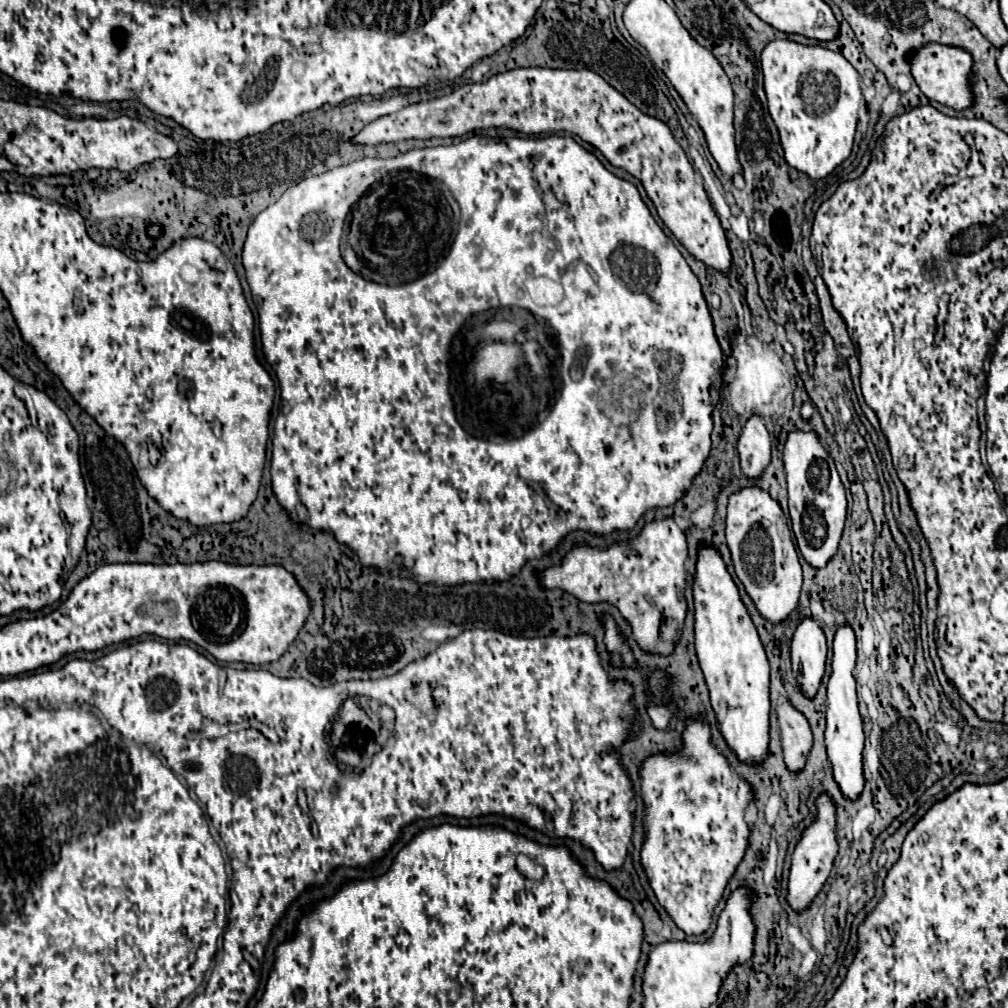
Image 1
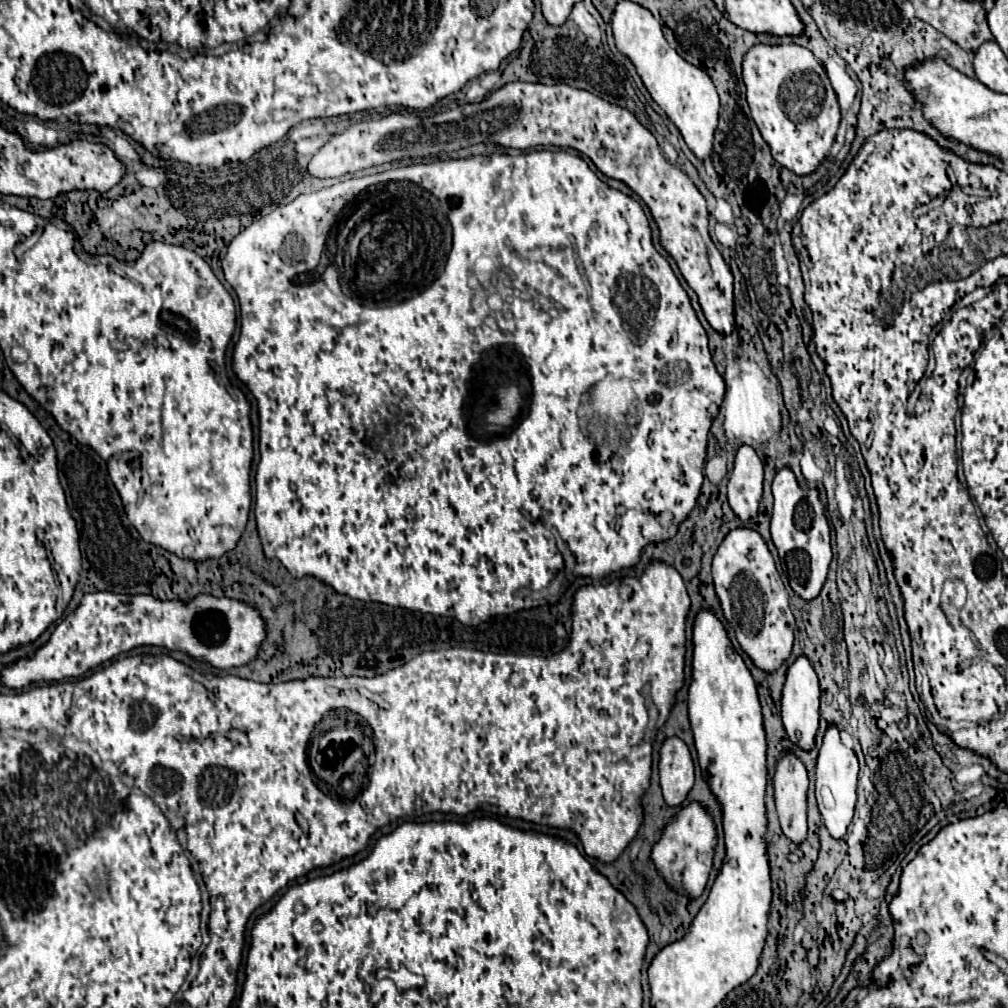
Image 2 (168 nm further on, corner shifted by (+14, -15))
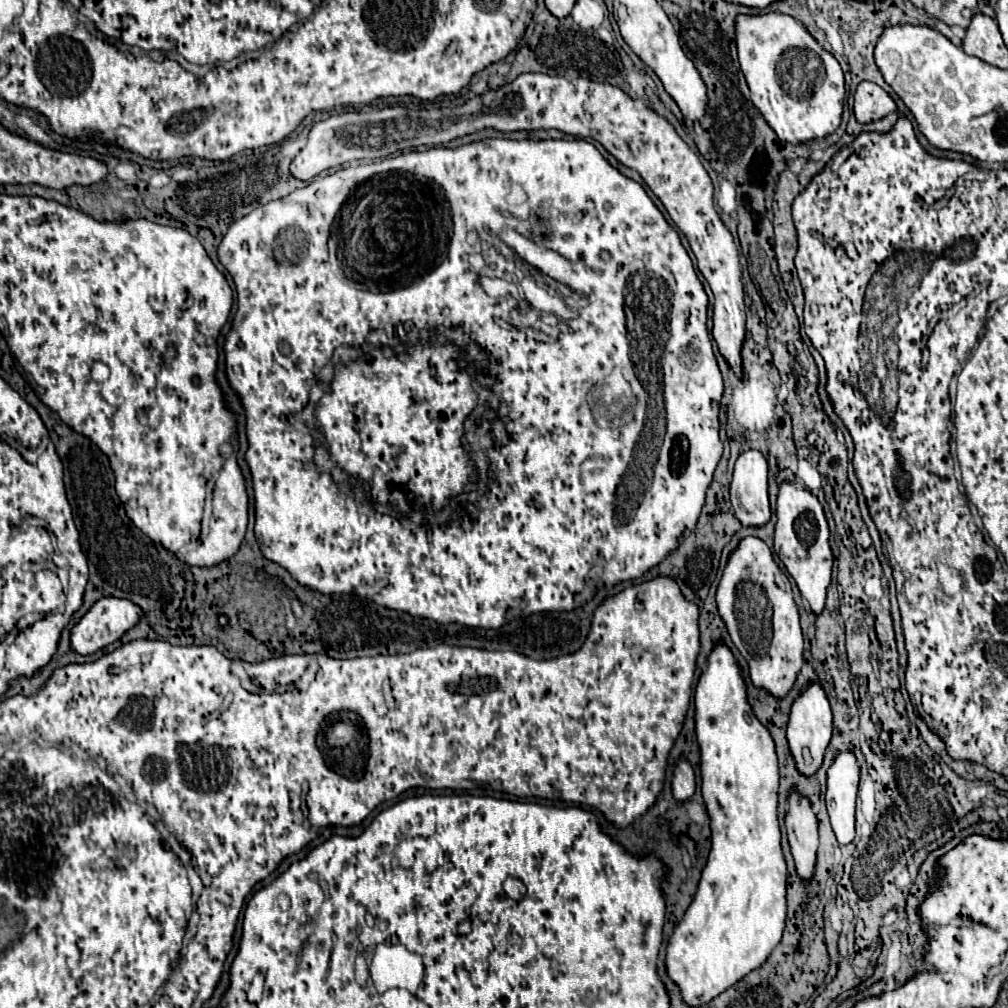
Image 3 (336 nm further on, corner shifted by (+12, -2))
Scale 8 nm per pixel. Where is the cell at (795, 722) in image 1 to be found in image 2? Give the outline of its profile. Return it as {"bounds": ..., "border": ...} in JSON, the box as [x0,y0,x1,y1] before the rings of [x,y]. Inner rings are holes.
{"bounds":[774,756,808,846],"border":[[[782,756],[774,776],[776,810],[784,836],[800,846],[808,834],[806,820],[808,776],[804,764],[796,756]]]}

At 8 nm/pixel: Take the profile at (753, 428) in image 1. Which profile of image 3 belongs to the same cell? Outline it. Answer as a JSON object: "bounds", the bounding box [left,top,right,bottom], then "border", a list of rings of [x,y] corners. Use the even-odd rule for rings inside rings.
{"bounds":[730,449,770,525],"border":[[[748,449],[736,459],[730,501],[742,525],[764,525],[770,519],[768,463],[760,451]]]}

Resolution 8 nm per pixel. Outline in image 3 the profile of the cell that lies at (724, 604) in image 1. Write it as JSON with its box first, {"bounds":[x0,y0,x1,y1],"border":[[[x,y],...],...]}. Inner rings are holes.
{"bounds":[666,641,786,1007],"border":[[[716,641],[714,649],[708,653],[708,667],[706,671],[700,675],[698,685],[696,685],[696,693],[694,693],[694,719],[696,719],[696,739],[700,745],[700,775],[702,775],[702,795],[706,801],[706,809],[708,815],[712,819],[712,851],[708,855],[708,863],[706,869],[702,871],[702,879],[698,885],[698,891],[688,907],[688,911],[684,913],[684,919],[676,925],[674,933],[668,939],[668,947],[666,947],[666,973],[668,977],[680,987],[682,999],[684,1003],[688,1003],[690,1007],[702,1007],[706,1003],[710,1003],[714,997],[718,997],[722,991],[726,991],[728,987],[732,987],[736,981],[740,981],[744,975],[748,975],[750,971],[754,971],[756,967],[760,967],[768,955],[772,953],[772,949],[780,943],[782,931],[784,931],[784,919],[786,919],[786,863],[784,863],[784,855],[782,855],[782,847],[780,847],[780,825],[776,819],[776,809],[778,809],[778,761],[776,761],[776,753],[774,753],[774,741],[768,733],[768,729],[756,719],[752,705],[748,703],[748,693],[746,693],[746,681],[742,677],[742,669],[734,657],[734,653],[730,651],[730,647],[724,641]]]}

